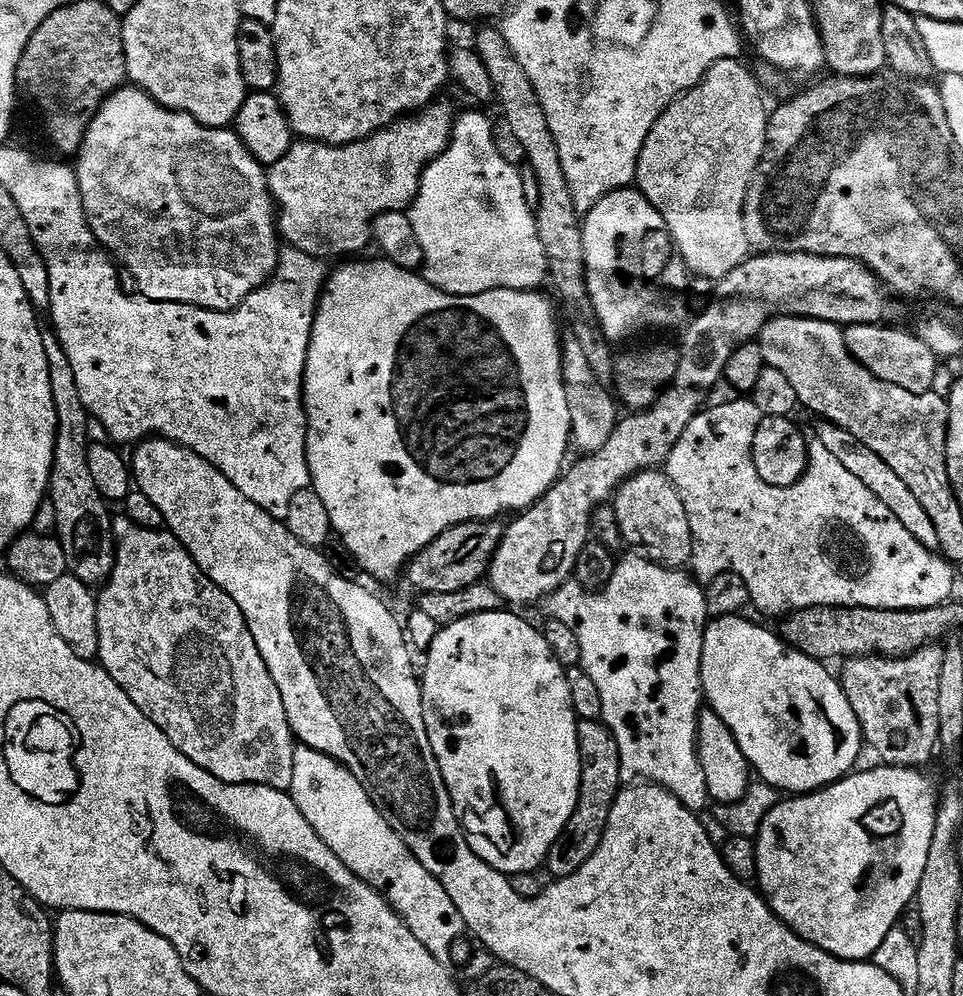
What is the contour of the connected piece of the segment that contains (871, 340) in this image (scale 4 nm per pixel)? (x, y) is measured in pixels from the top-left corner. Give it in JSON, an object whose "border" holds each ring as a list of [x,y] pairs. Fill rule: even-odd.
{"border":[[[849,324],[844,328],[844,337],[852,357],[866,366],[870,374],[882,378],[882,382],[902,386],[902,390],[910,390],[914,394],[932,391],[938,357],[911,331],[903,332],[900,326]]]}

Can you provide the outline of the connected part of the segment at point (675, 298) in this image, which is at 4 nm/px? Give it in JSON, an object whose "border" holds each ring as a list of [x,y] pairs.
{"border":[[[619,188],[609,196],[603,196],[583,217],[582,227],[588,289],[603,339],[616,342],[627,336],[636,336],[647,328],[672,328],[687,314],[688,304],[684,296],[686,298],[689,291],[690,273],[672,240],[666,218],[662,218],[639,188]]]}

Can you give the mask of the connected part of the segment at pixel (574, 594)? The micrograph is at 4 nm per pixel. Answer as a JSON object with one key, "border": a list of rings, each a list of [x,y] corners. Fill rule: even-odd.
{"border":[[[656,566],[651,570],[652,576],[647,578],[646,588],[643,588],[644,582],[640,578],[629,580],[629,596],[593,594],[571,580],[548,597],[547,615],[565,623],[578,637],[582,649],[581,671],[592,678],[598,687],[603,704],[602,722],[619,748],[619,781],[626,786],[635,785],[641,779],[659,784],[698,814],[710,804],[701,762],[692,764],[692,760],[700,760],[696,738],[702,707],[700,695],[704,691],[701,680],[702,642],[710,623],[705,587],[683,569]]]}

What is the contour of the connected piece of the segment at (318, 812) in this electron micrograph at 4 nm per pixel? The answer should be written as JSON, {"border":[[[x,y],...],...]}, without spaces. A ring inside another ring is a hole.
{"border":[[[297,747],[294,758],[294,782],[290,789],[292,801],[302,810],[302,818],[314,826],[318,838],[342,858],[342,862],[358,878],[386,897],[388,905],[403,918],[406,926],[438,958],[442,965],[451,965],[452,947],[466,929],[458,906],[450,902],[450,894],[414,858],[406,842],[392,828],[392,820],[384,817],[373,793],[344,764],[313,748]]]}

